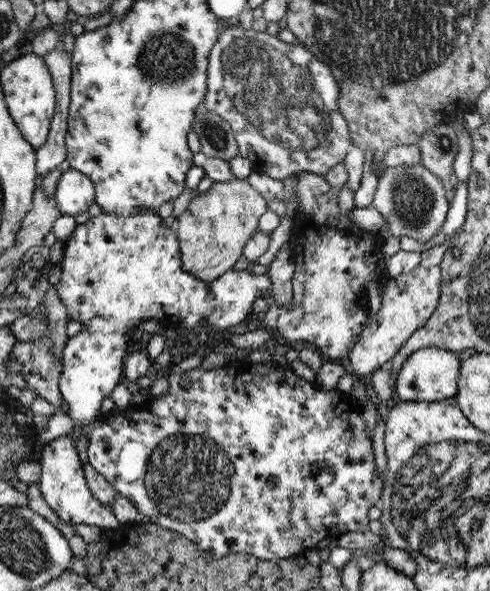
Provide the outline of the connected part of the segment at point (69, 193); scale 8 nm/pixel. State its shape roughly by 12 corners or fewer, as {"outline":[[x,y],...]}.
{"outline":[[70,168],[58,178],[55,208],[76,217],[95,202],[95,182]]}

